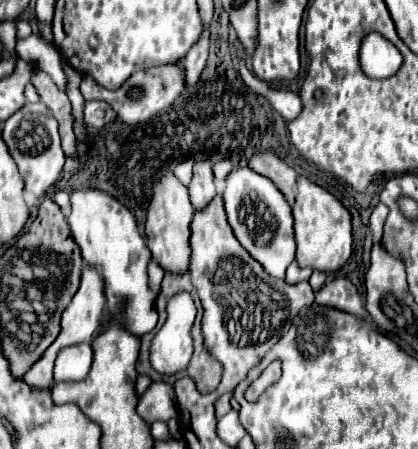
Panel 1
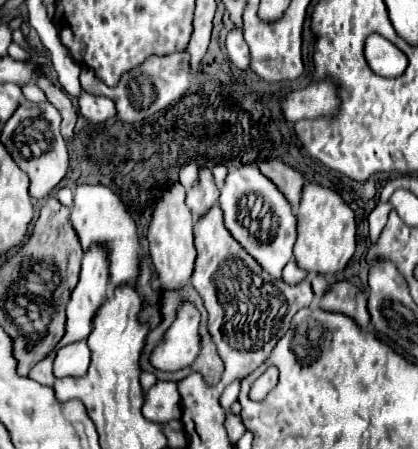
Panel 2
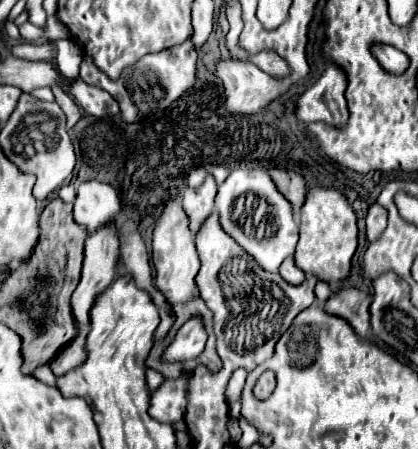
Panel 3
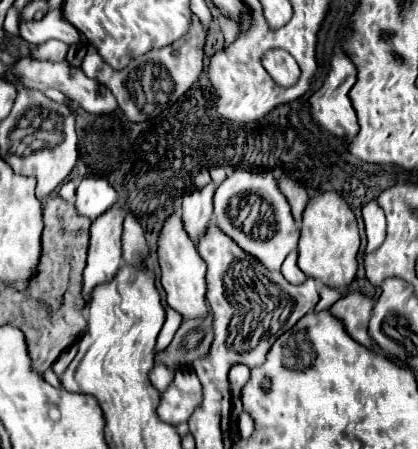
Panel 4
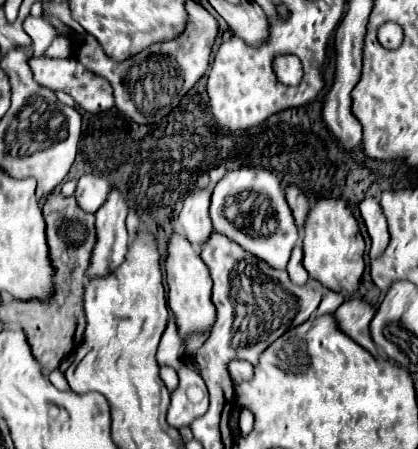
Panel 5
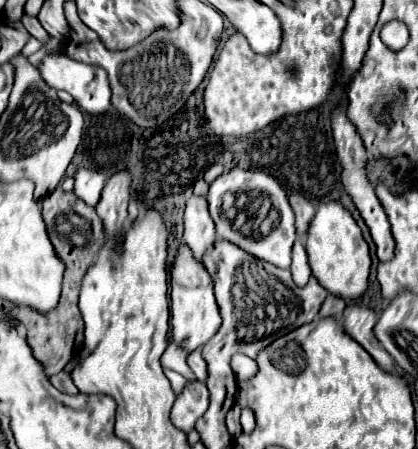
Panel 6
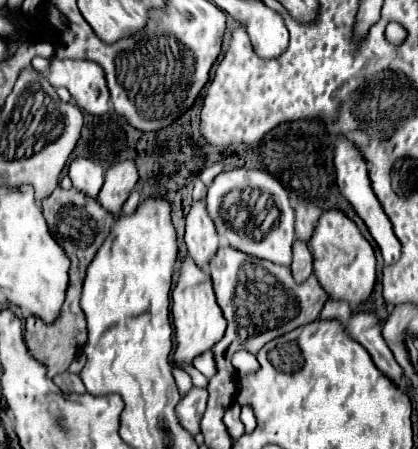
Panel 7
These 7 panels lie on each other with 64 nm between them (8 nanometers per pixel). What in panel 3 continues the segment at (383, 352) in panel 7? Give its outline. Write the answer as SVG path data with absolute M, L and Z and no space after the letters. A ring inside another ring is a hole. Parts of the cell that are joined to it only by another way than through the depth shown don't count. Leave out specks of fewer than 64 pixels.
M342 288L340 292L332 294L324 310L328 314L342 316L362 340L368 340L370 338L370 310L368 310L370 304L372 304L372 294L362 292L358 288Z

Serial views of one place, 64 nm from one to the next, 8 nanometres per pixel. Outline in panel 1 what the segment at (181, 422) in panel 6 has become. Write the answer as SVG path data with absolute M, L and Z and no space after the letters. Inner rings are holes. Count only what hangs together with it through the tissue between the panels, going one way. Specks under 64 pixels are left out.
M152 382L152 386L140 396L136 410L150 424L156 420L168 422L170 418L178 416L174 388L166 382Z

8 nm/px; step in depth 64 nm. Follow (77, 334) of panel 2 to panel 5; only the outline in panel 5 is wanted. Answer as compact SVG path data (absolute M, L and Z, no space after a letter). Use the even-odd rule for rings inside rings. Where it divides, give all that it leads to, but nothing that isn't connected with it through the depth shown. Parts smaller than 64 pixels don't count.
M112 188L108 200L96 212L98 242L92 252L92 266L88 270L88 276L106 276L124 262L130 242L124 224L126 214L126 200L120 196L120 192L116 192L116 188Z

